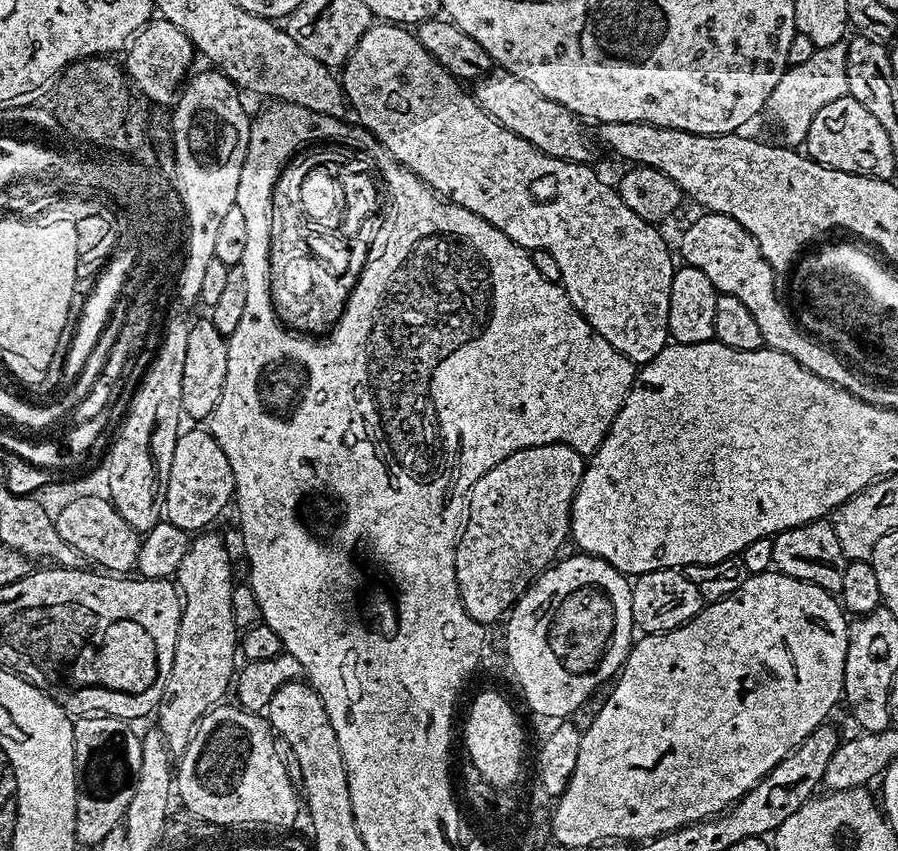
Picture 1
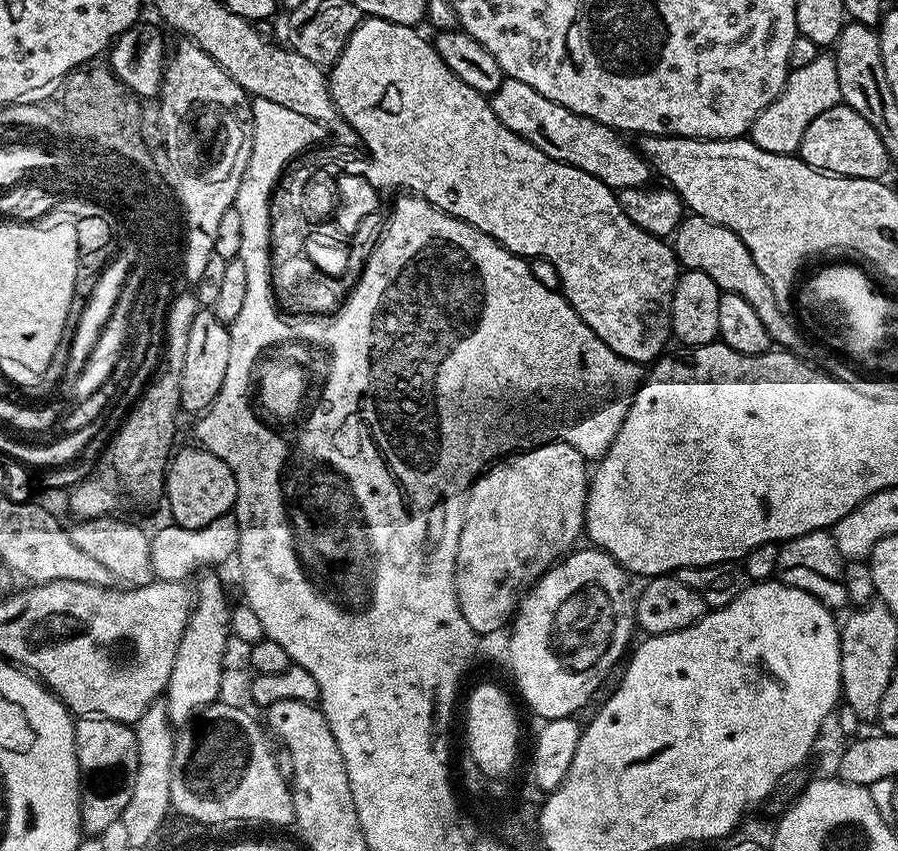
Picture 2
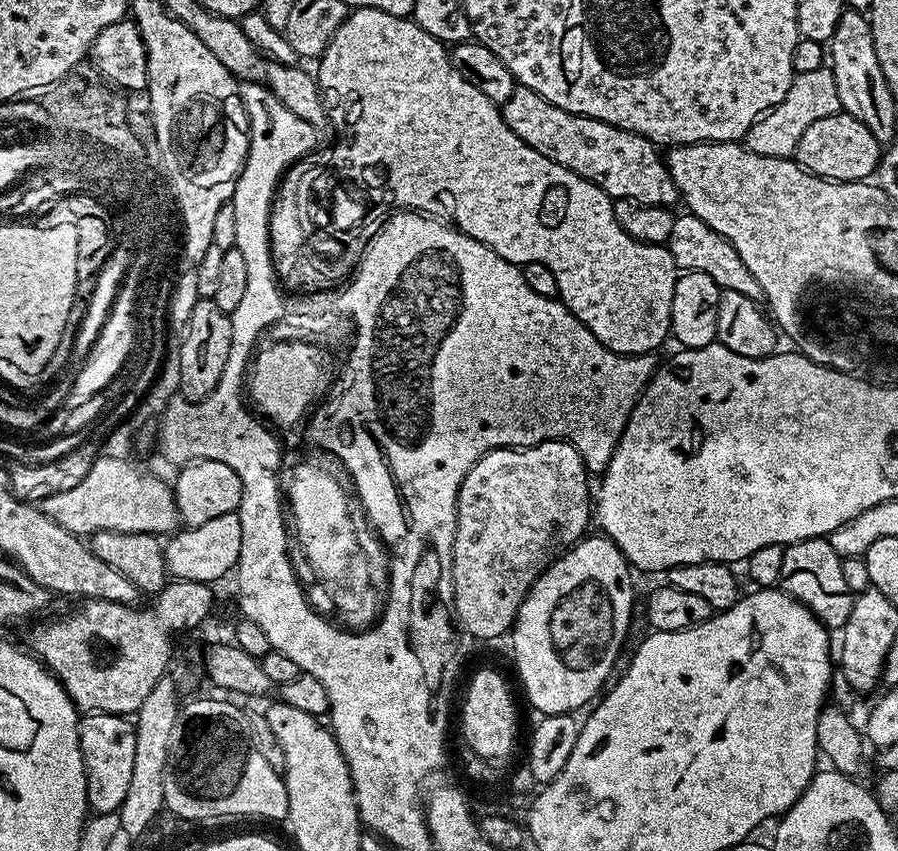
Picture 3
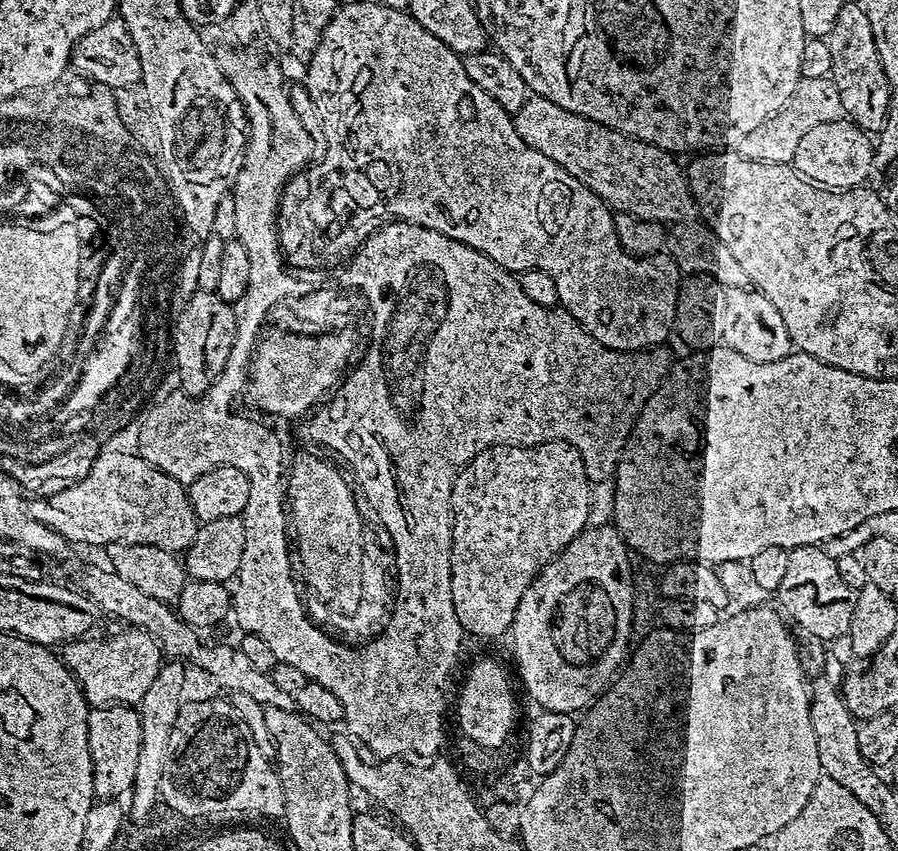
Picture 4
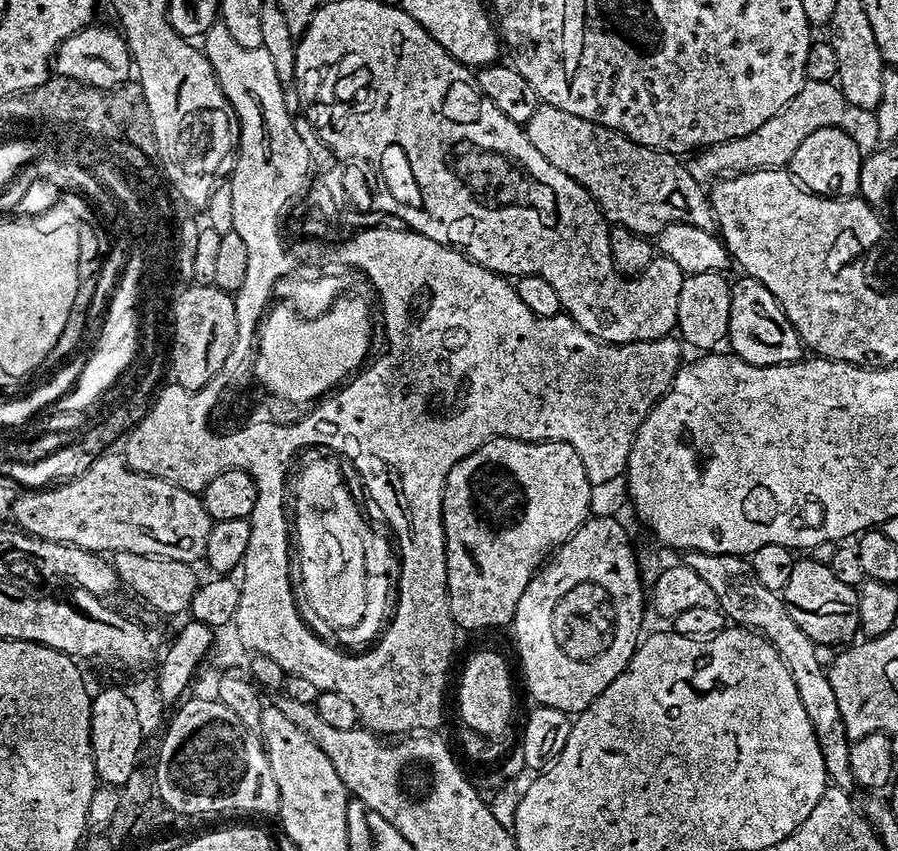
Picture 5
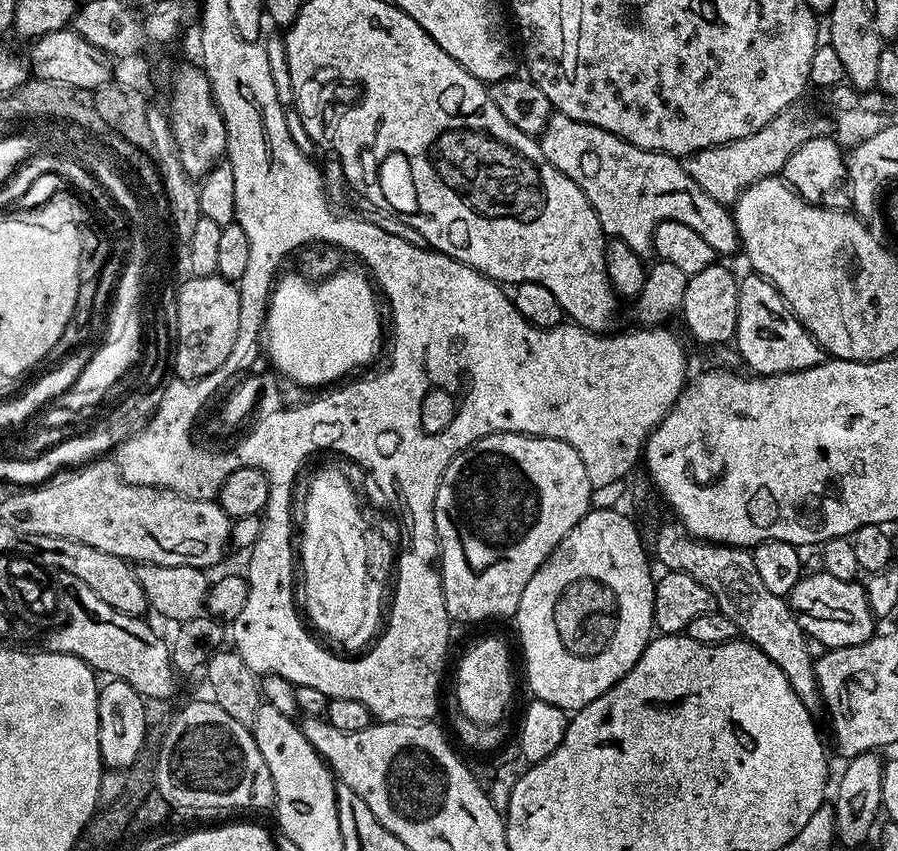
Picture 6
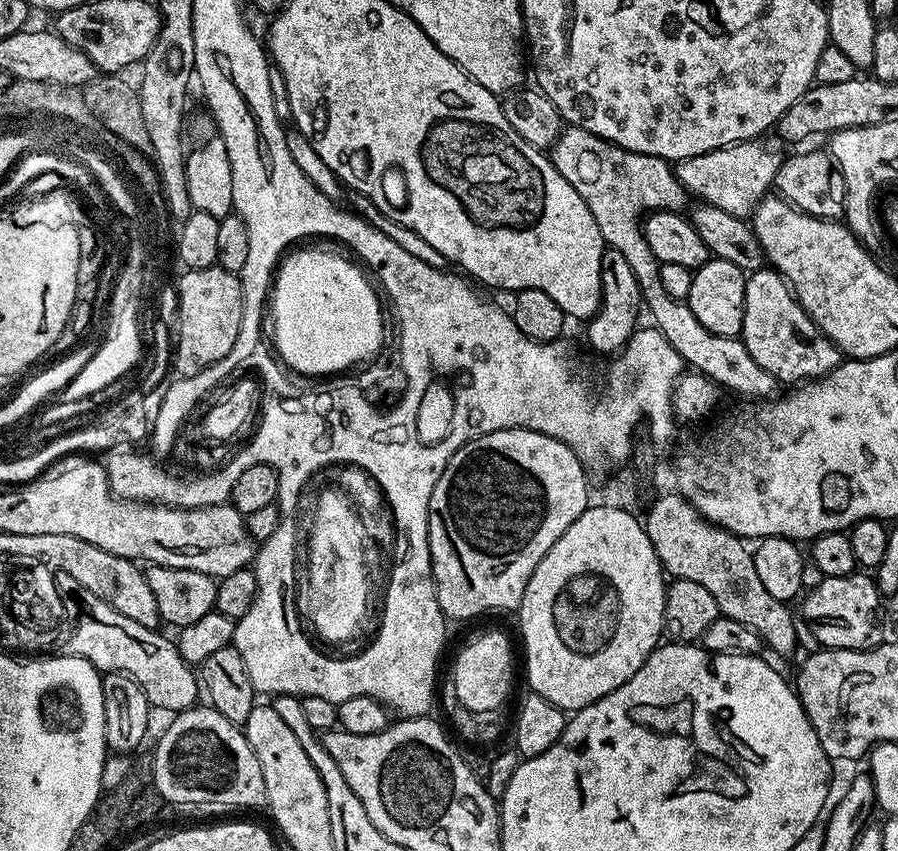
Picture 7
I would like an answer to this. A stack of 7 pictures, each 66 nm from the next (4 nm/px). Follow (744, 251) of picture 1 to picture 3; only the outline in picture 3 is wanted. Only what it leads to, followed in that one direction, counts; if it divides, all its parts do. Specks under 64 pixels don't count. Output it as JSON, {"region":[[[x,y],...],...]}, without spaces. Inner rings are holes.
{"region":[[[683,215],[675,217],[673,230],[670,231],[666,243],[677,269],[710,274],[710,278],[714,278],[714,282],[721,290],[726,288],[738,290],[738,294],[746,294],[746,298],[757,302],[763,301],[762,286],[758,286],[758,278],[754,278],[750,270],[746,270],[746,262],[742,262],[738,250],[734,250],[734,246],[730,246],[730,242],[722,238],[722,234],[710,230],[710,226],[706,226],[706,222],[702,222],[697,216]]]}

